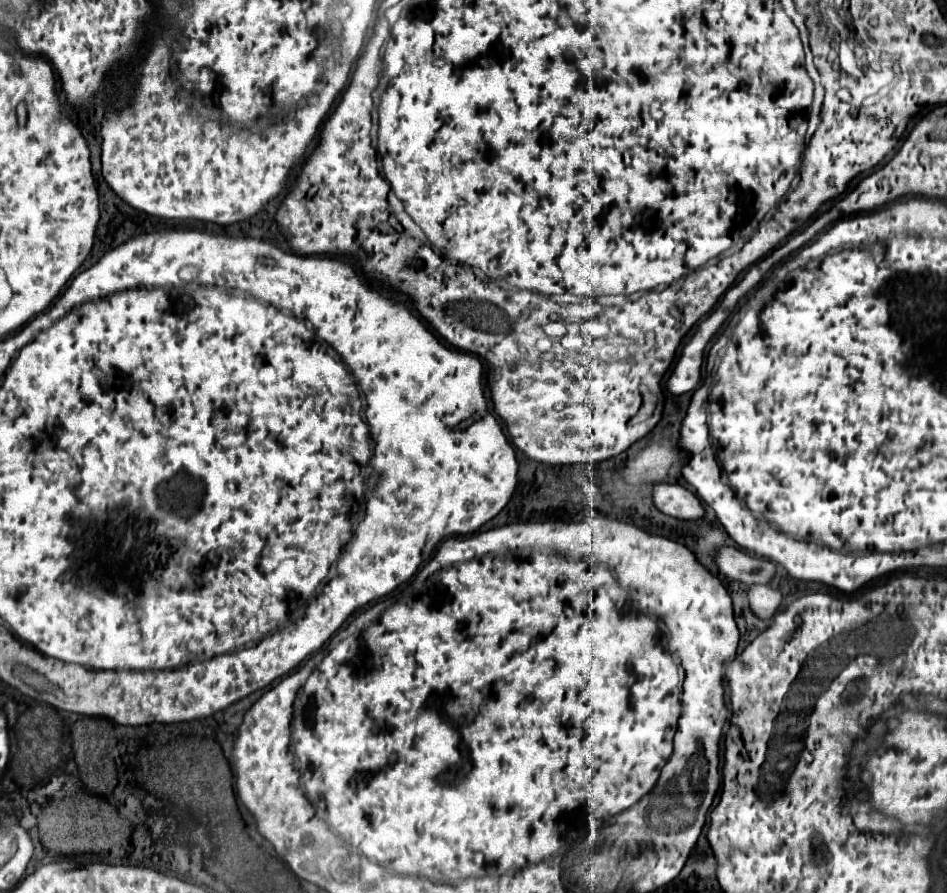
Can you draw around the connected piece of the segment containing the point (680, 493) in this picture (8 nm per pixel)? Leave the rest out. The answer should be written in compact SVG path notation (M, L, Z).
M654 483L652 499L662 513L678 519L698 519L704 515L700 499L678 483Z

